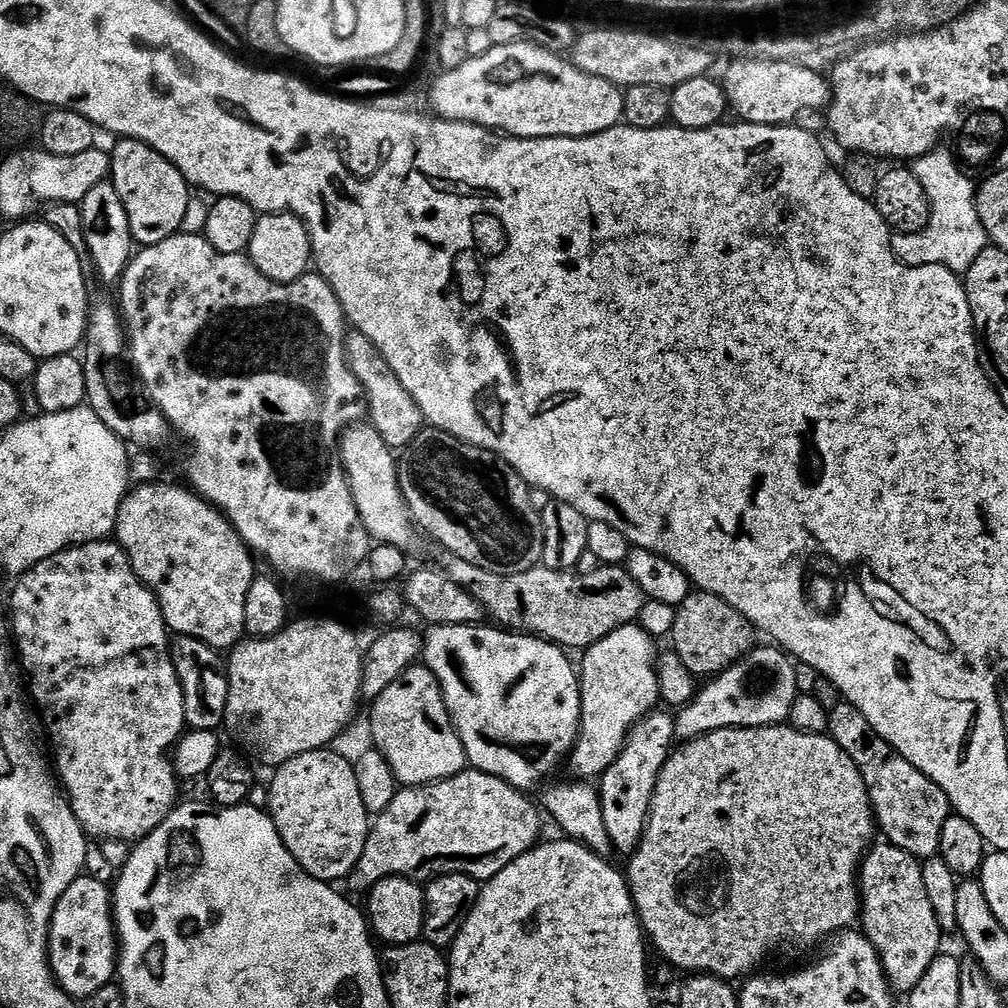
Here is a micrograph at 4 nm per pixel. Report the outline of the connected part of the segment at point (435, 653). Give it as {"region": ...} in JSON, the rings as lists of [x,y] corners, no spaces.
{"region":[[[433,624],[427,630],[428,633],[423,633],[422,636],[422,660],[424,656],[423,663],[434,673],[436,676],[436,681],[440,683],[440,692],[444,695],[444,705],[448,707],[448,717],[452,720],[452,726],[456,728],[457,735],[460,736],[460,740],[464,744],[464,748],[476,748],[476,732],[488,732],[488,736],[496,736],[496,740],[512,740],[512,744],[532,744],[532,740],[536,740],[536,744],[548,744],[548,748],[552,748],[552,752],[563,753],[566,756],[569,755],[576,747],[577,737],[580,736],[580,719],[581,713],[576,711],[576,691],[581,688],[581,677],[578,676],[572,680],[572,676],[577,673],[577,669],[574,668],[571,672],[568,672],[569,666],[573,664],[573,661],[570,659],[569,653],[565,651],[563,647],[560,647],[556,643],[549,643],[545,639],[534,638],[530,644],[530,656],[526,656],[526,640],[522,636],[515,636],[515,631],[505,630],[500,626],[493,626],[494,628],[484,628],[485,626],[477,626],[474,624]]]}

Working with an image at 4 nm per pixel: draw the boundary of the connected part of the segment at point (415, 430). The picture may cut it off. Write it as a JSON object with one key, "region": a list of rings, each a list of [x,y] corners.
{"region":[[[352,330],[347,333],[346,343],[348,345],[348,364],[356,375],[357,384],[364,387],[364,399],[366,401],[366,412],[372,415],[372,424],[375,435],[381,436],[388,447],[393,450],[406,447],[420,432],[425,425],[424,415],[414,398],[410,397],[406,386],[398,382],[394,370],[382,358],[382,354],[362,333]]]}

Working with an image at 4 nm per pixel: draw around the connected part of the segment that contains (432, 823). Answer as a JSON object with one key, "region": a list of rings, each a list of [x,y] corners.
{"region":[[[473,768],[435,784],[401,787],[393,796],[396,804],[390,802],[390,805],[396,808],[396,812],[392,812],[392,816],[396,816],[396,828],[404,828],[404,832],[396,836],[396,844],[404,844],[404,877],[430,880],[443,873],[457,873],[484,882],[496,877],[539,841],[540,814],[521,792],[504,779]]]}

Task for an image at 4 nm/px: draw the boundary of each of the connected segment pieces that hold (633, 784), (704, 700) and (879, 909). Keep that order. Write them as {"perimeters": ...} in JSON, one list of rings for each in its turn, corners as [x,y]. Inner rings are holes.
{"perimeters":[[[[664,714],[651,715],[643,734],[633,735],[629,742],[623,748],[620,756],[615,763],[607,769],[601,777],[602,790],[599,791],[599,797],[603,806],[603,822],[606,826],[608,837],[610,837],[613,849],[618,853],[633,855],[640,847],[643,838],[642,834],[646,826],[646,818],[650,808],[650,802],[655,799],[661,773],[667,767],[672,751],[670,752],[671,744],[674,744],[674,721],[675,719]]],[[[776,646],[768,647],[772,648],[757,647],[747,658],[708,682],[713,684],[699,689],[691,702],[692,716],[700,720],[700,728],[706,734],[720,728],[773,728],[793,719],[802,692],[796,677],[797,665],[789,653]]],[[[887,842],[875,843],[865,855],[858,873],[858,887],[861,891],[861,933],[876,947],[883,961],[884,971],[891,985],[904,996],[910,995],[916,987],[925,981],[924,975],[930,968],[940,946],[942,925],[936,914],[930,914],[930,907],[924,898],[926,891],[922,890],[920,882],[924,882],[922,864],[913,851],[894,847]],[[922,937],[923,944],[918,944],[917,938]]]]}

